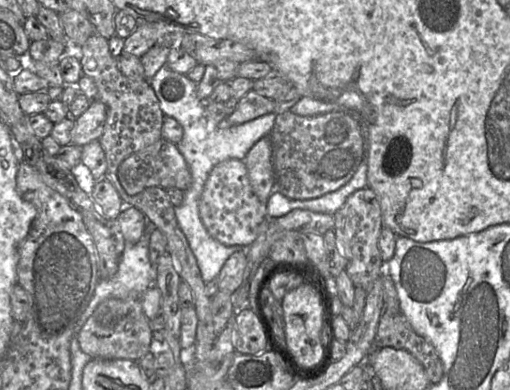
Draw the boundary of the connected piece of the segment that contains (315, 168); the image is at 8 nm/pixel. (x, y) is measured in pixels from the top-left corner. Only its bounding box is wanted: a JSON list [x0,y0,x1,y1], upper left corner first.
[269,110,364,200]

